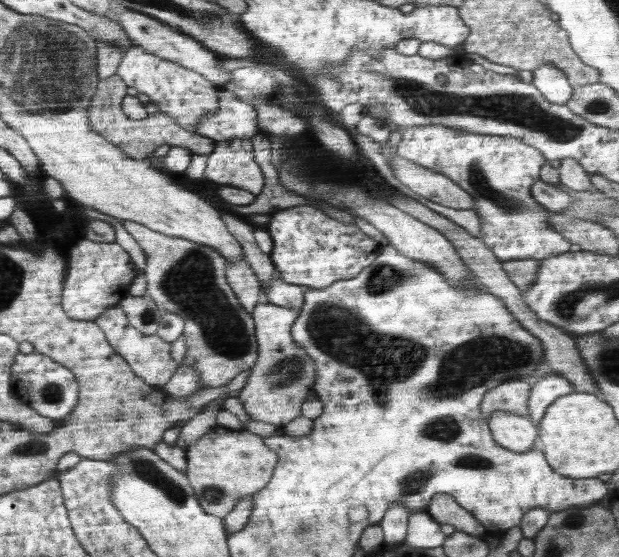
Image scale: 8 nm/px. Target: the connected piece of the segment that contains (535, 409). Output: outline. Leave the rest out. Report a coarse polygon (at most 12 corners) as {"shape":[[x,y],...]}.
{"shape":[[560,374],[533,380],[528,410],[534,426],[550,404],[574,393]]}

